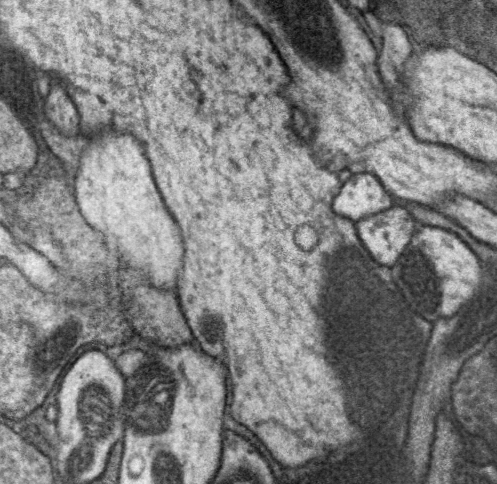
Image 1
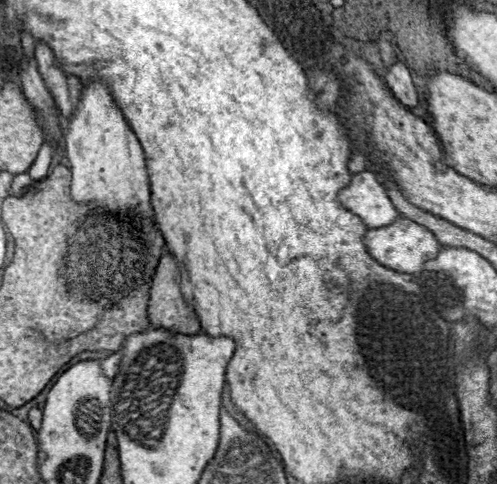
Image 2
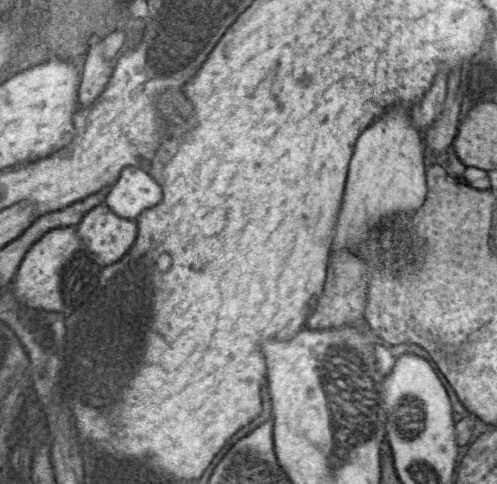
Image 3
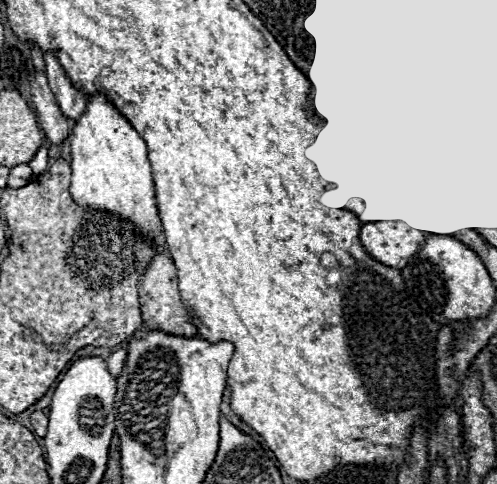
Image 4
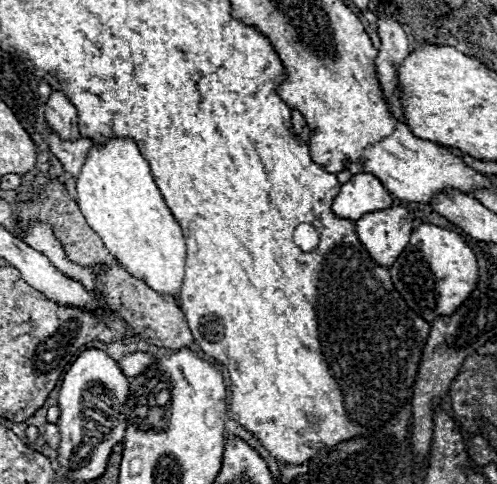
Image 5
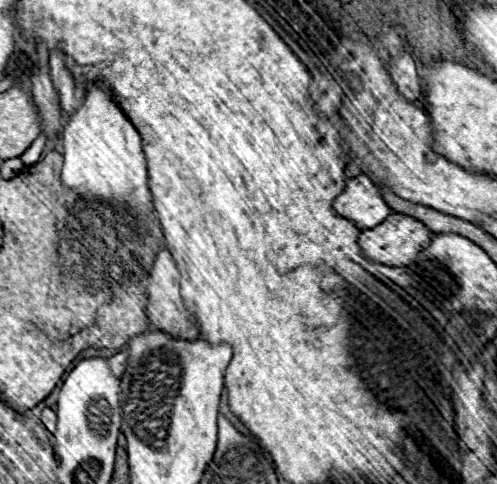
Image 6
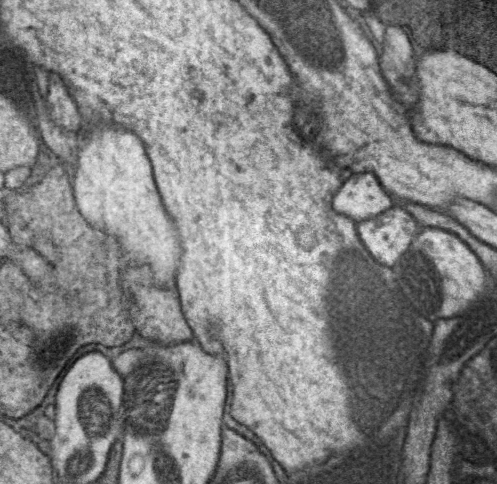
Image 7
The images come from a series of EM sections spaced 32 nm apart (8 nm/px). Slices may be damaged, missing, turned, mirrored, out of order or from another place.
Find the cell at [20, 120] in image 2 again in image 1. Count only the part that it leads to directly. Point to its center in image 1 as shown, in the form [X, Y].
[4, 145]

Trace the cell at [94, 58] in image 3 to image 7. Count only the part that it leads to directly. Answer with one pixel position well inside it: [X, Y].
[396, 59]

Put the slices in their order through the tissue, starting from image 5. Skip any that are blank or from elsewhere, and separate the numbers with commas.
5, 1, 7, 3, 4, 6, 2

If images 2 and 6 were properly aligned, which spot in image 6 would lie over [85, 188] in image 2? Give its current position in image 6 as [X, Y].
[76, 173]

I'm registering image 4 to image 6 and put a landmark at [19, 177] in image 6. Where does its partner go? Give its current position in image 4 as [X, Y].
[29, 186]

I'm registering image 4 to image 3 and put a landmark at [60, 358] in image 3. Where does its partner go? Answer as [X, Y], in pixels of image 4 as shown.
[435, 366]

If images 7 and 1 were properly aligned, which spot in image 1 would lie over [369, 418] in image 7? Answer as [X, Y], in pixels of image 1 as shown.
[369, 418]

